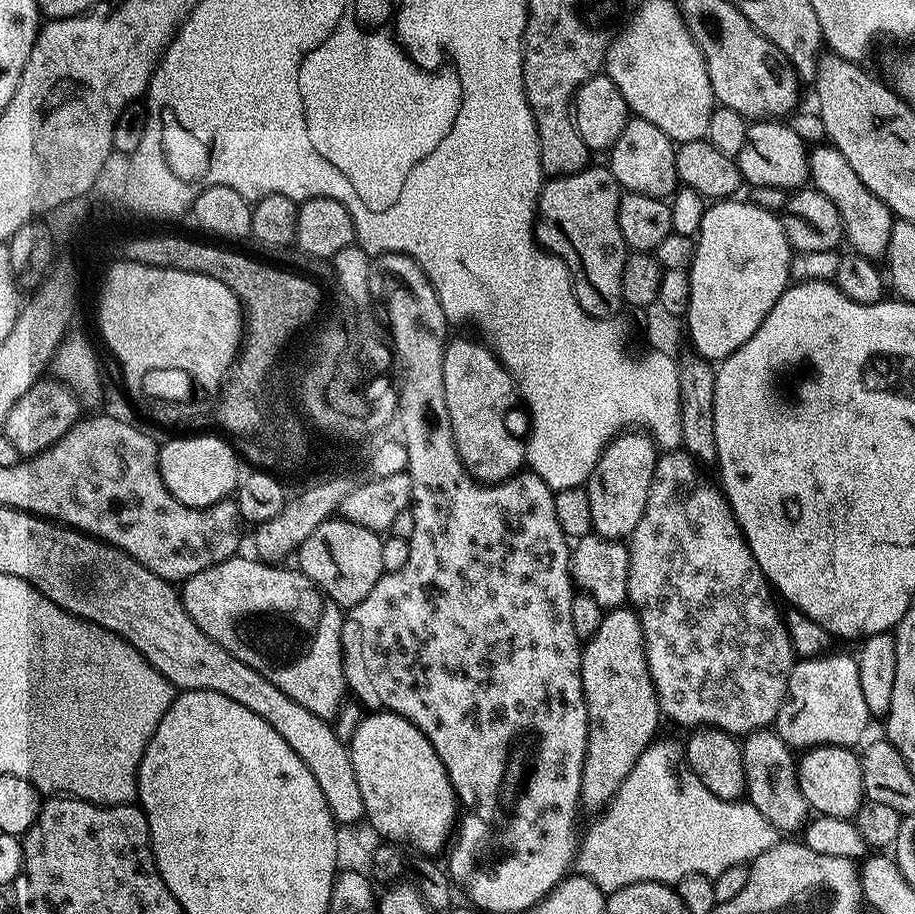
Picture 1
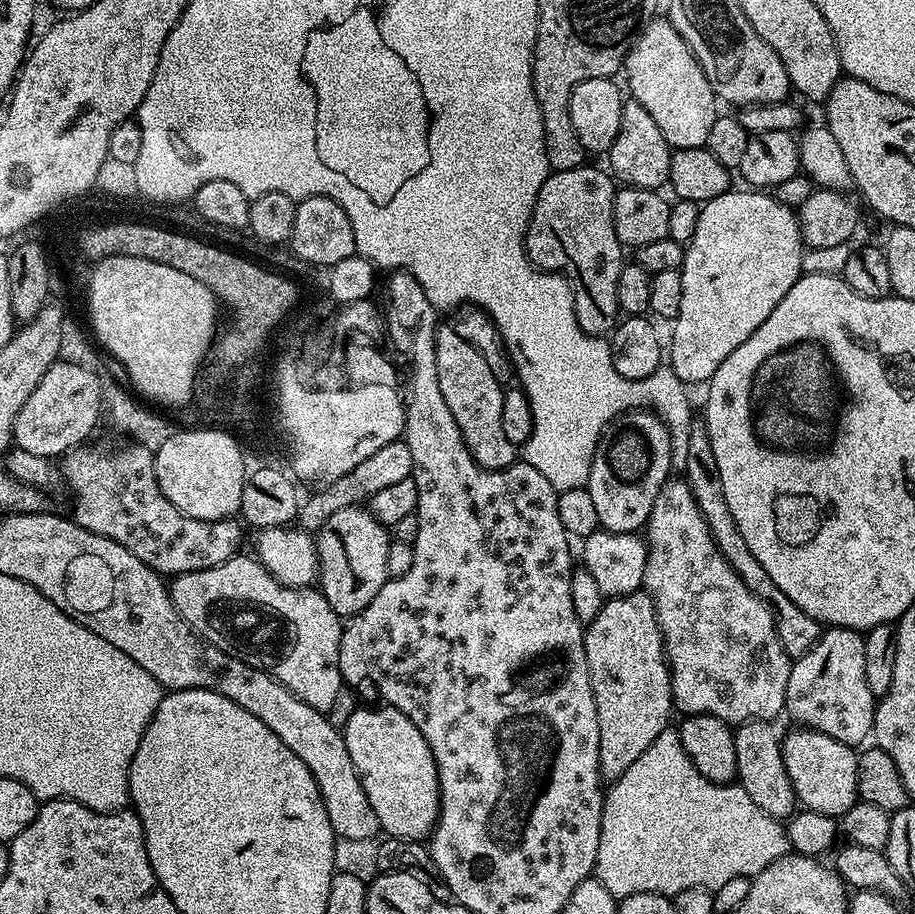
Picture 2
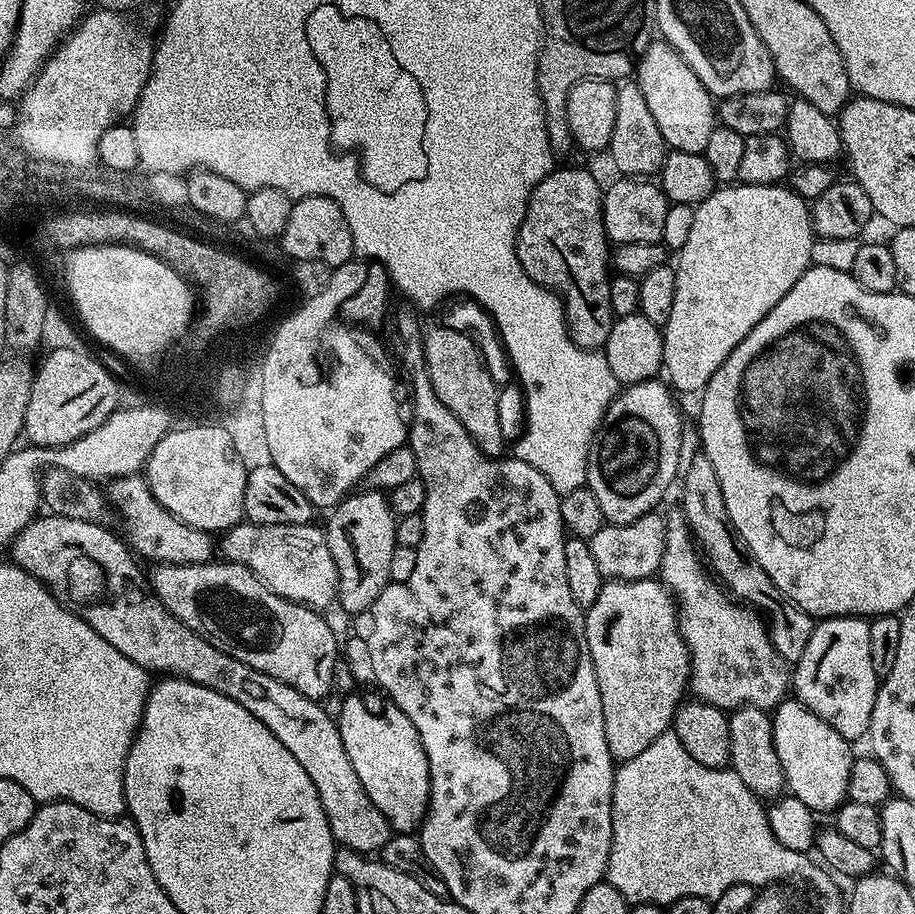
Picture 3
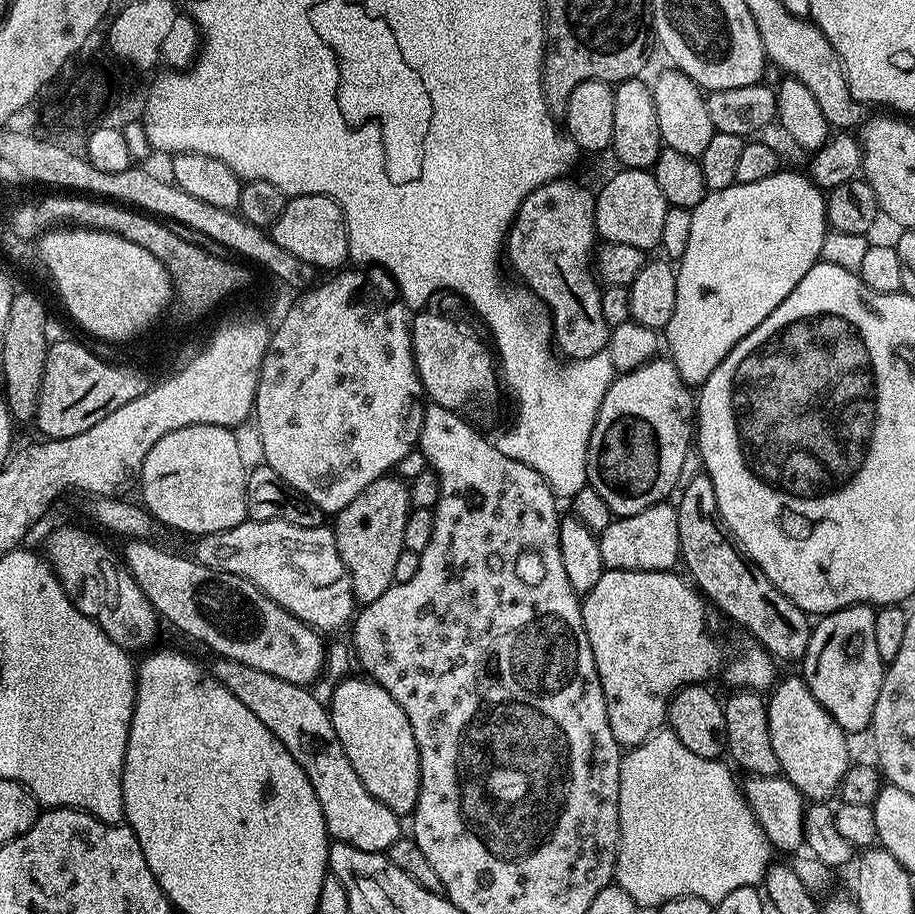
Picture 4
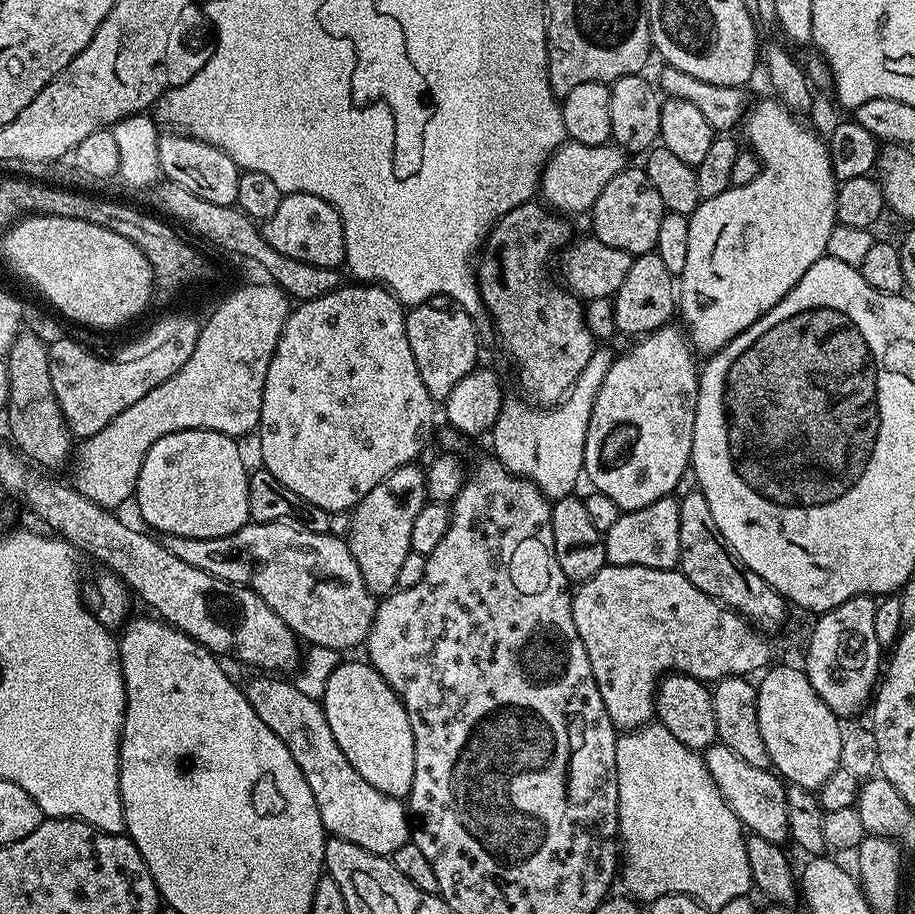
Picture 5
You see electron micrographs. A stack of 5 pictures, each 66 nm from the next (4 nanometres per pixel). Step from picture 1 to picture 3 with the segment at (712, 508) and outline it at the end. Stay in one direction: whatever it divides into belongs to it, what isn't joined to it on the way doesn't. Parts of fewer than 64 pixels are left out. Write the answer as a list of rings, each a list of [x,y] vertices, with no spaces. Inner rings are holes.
[[[675,511],[667,513],[664,521],[666,546],[658,576],[675,599],[680,633],[692,659],[691,695],[725,710],[745,708],[747,704],[775,709],[790,692],[789,661],[774,650],[760,613],[729,596],[717,583],[692,539],[683,511]]]

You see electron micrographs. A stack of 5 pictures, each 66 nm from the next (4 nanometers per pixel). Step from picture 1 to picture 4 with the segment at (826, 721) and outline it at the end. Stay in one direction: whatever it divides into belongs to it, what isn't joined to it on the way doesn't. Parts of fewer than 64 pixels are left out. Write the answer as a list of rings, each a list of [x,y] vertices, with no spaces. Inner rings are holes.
[[[851,604],[849,608],[821,615],[815,621],[802,661],[802,679],[810,694],[845,734],[867,733],[872,727],[874,706],[878,706],[886,665],[878,658],[878,646],[874,643],[875,617],[876,608],[867,604]]]

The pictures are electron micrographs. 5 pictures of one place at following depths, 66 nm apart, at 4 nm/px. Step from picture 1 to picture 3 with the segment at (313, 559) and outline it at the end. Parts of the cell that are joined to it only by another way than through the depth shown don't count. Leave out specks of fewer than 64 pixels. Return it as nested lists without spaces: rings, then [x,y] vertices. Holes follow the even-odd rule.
[[[375,490],[353,491],[344,497],[335,508],[327,513],[328,526],[323,529],[326,542],[329,544],[330,555],[337,567],[337,597],[338,604],[348,611],[348,614],[365,612],[382,594],[382,590],[390,582],[390,561],[396,549],[397,515],[392,510],[389,497],[383,491]]]

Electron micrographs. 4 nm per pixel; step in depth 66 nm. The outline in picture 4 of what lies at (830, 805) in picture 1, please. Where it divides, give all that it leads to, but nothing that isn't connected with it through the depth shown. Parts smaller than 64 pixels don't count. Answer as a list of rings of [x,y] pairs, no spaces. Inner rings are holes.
[[[799,675],[788,676],[783,680],[784,677],[771,689],[766,700],[770,742],[774,742],[774,754],[778,754],[781,773],[803,794],[805,801],[827,801],[827,796],[839,789],[842,778],[850,767],[848,744],[844,741],[847,740],[846,734],[842,726],[838,726],[838,722],[834,722],[834,718],[830,718],[830,714],[826,714],[824,707],[810,694],[806,682]]]

